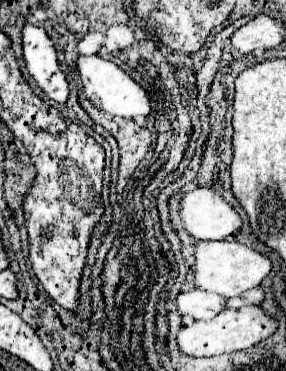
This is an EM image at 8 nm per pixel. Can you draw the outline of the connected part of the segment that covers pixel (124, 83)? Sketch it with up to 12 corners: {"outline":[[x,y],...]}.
{"outline":[[79,57],[85,95],[113,117],[151,113],[149,93],[119,65]]}

